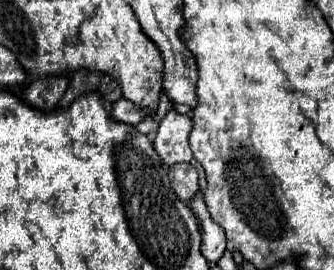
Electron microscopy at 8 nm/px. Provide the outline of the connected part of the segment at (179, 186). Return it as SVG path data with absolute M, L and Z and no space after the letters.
M180 162L170 168L170 184L182 202L188 202L198 192L198 174L192 164Z

